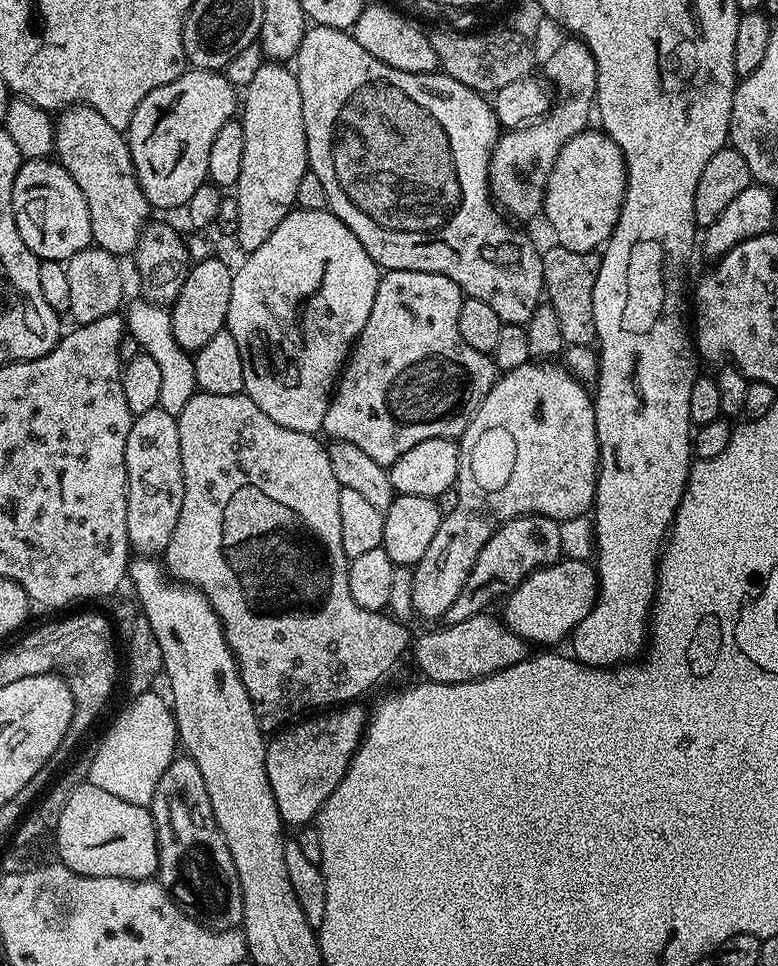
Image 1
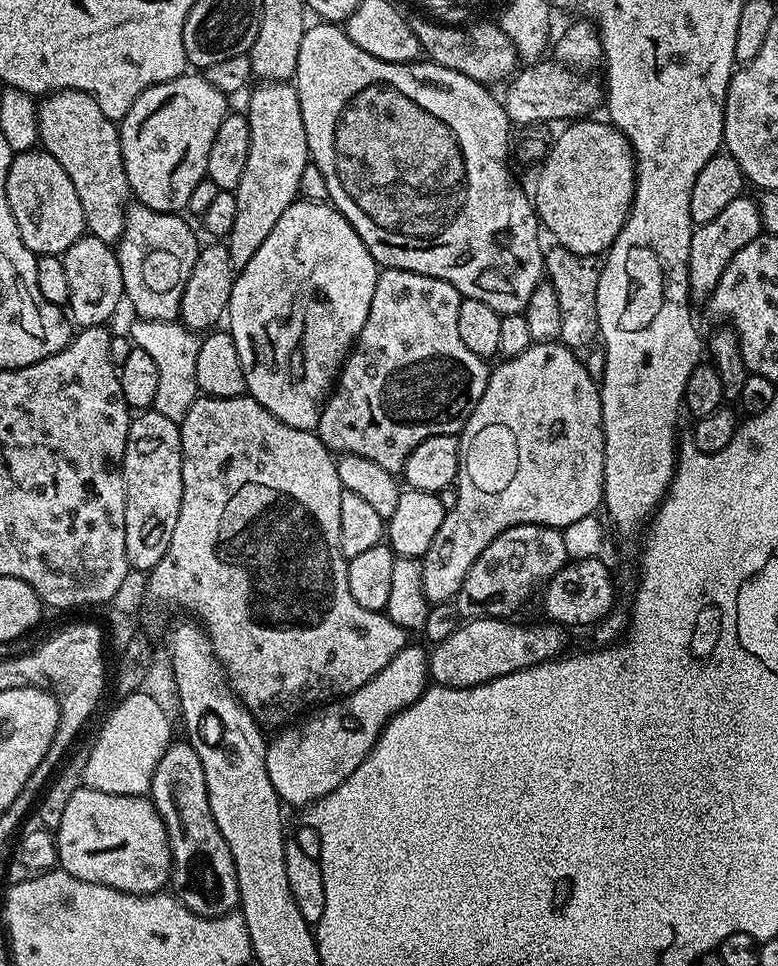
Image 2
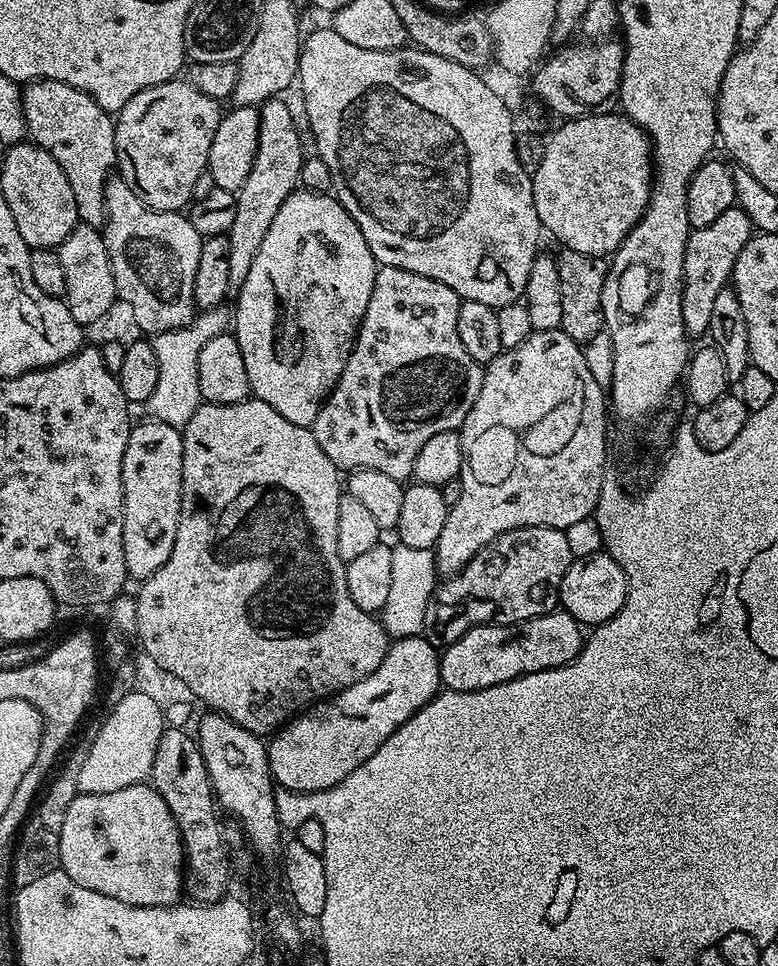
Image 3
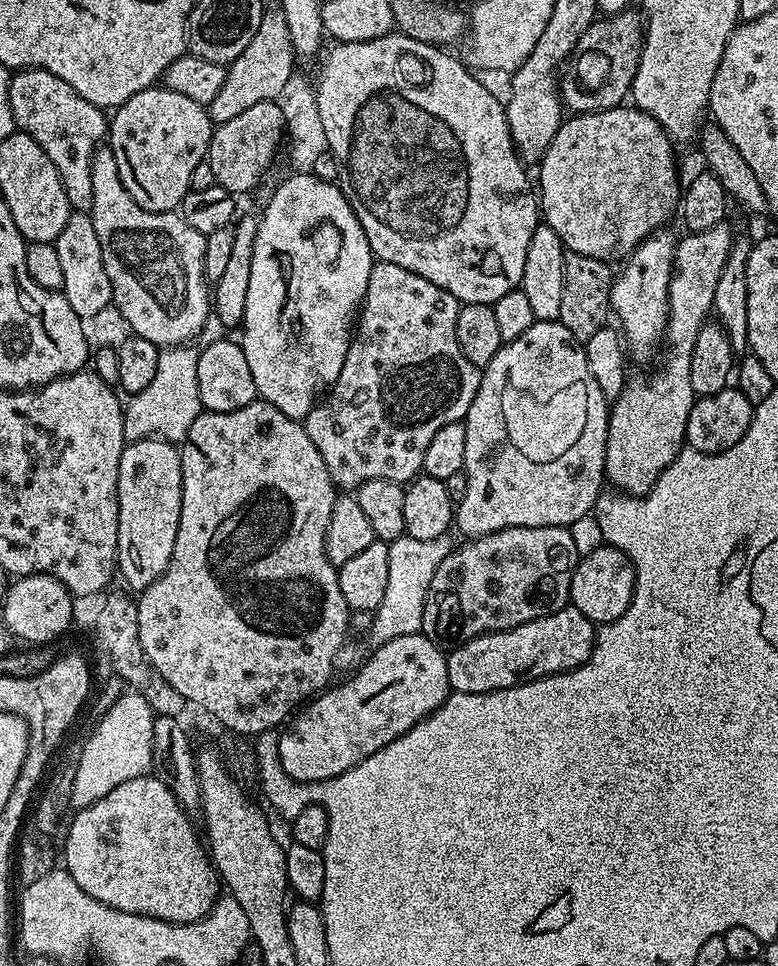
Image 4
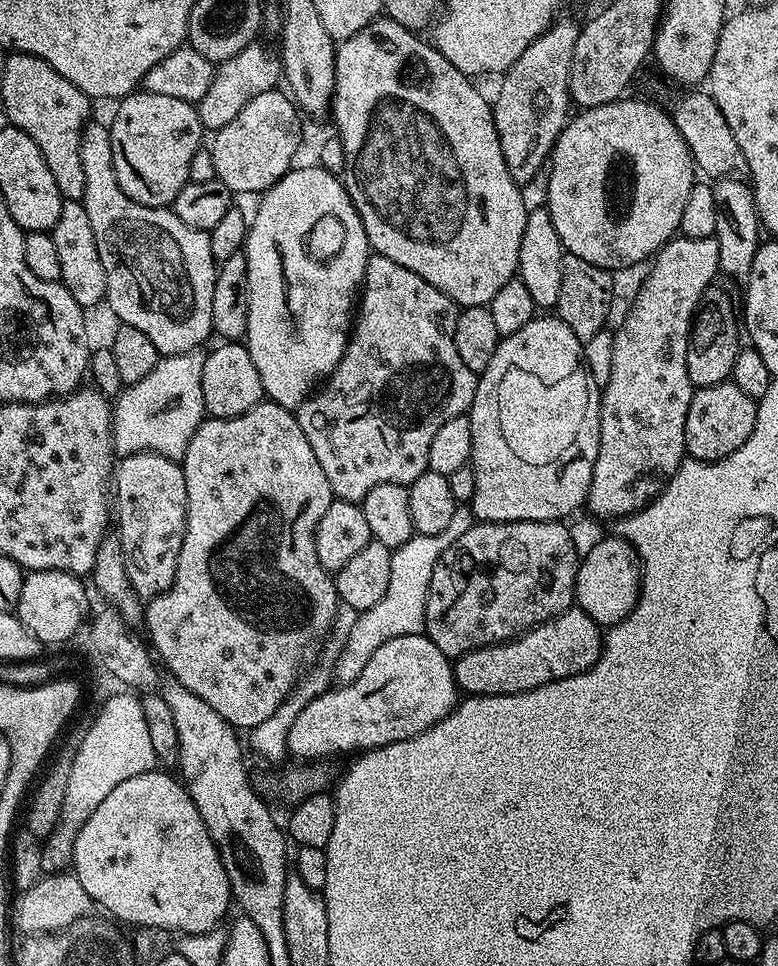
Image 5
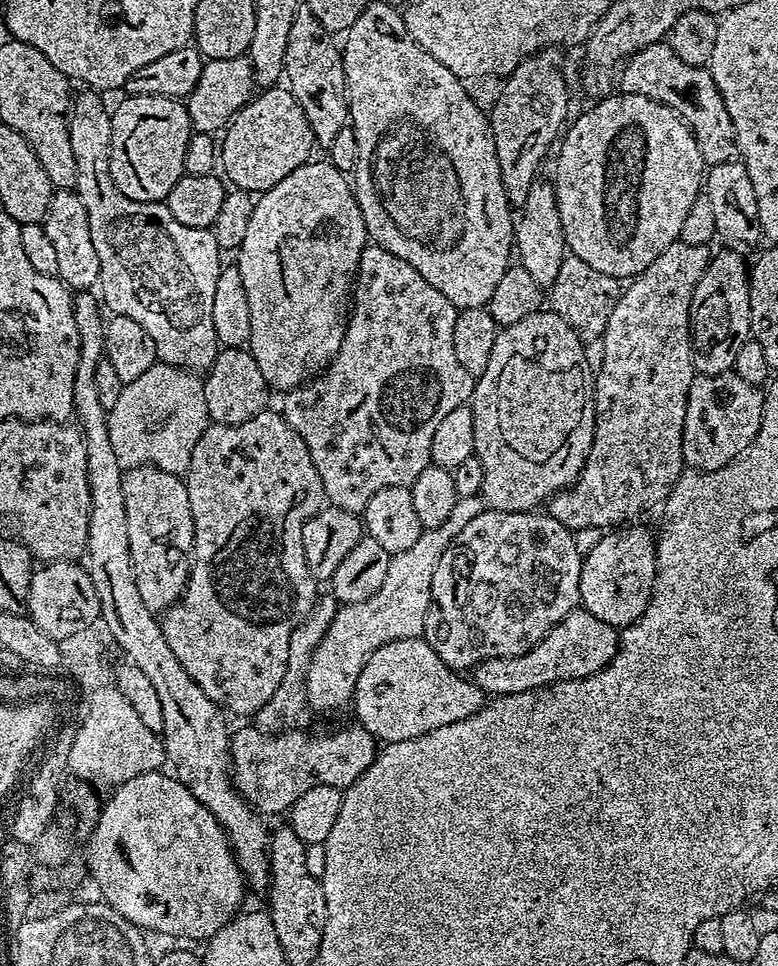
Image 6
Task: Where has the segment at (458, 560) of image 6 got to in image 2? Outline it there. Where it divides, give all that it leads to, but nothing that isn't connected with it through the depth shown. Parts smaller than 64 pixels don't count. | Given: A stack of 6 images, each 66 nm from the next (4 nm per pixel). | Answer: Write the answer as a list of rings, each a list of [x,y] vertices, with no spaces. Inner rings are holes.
[[[523,524],[508,528],[470,566],[470,574],[462,582],[458,594],[452,600],[447,600],[445,604],[435,605],[429,611],[426,622],[424,623],[423,635],[428,635],[432,642],[446,638],[456,628],[460,628],[467,620],[479,620],[481,616],[499,616],[501,618],[512,618],[517,614],[516,611],[531,598],[532,595],[539,593],[544,585],[552,579],[552,575],[558,570],[562,570],[565,564],[569,563],[566,554],[566,542],[562,542],[562,531],[559,528],[550,526],[538,526],[537,524]]]

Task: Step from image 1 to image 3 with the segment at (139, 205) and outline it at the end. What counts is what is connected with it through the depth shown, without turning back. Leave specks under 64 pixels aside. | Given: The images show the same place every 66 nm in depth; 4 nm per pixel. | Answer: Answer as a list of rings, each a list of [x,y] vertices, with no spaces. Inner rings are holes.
[[[34,80],[22,88],[22,110],[26,114],[28,136],[66,174],[81,224],[103,229],[106,223],[104,188],[116,168],[116,143],[113,117],[90,94],[57,80]]]

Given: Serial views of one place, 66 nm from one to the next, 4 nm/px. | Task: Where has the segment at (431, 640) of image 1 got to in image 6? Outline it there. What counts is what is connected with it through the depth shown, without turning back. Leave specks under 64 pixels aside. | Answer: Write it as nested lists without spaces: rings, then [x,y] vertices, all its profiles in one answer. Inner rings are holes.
[[[583,606],[576,608],[538,646],[518,654],[514,658],[490,658],[471,669],[470,679],[477,684],[481,692],[489,697],[509,696],[523,692],[535,692],[538,688],[547,688],[563,680],[581,680],[593,676],[602,670],[614,658],[620,645],[620,632],[614,626],[594,618]]]

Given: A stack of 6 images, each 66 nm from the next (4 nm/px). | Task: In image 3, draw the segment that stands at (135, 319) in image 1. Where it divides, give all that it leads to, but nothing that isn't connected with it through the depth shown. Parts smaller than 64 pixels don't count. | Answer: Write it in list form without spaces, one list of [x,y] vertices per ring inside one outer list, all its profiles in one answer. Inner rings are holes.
[[[200,314],[192,323],[178,330],[166,330],[155,333],[150,343],[154,346],[154,354],[158,354],[158,382],[154,385],[154,394],[150,394],[146,405],[147,415],[154,420],[161,420],[170,426],[183,429],[190,418],[194,418],[194,410],[201,406],[198,390],[198,354],[210,338],[226,331],[226,325],[220,320],[211,320],[211,315]]]

